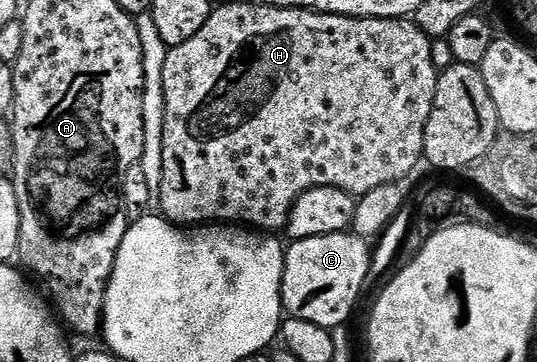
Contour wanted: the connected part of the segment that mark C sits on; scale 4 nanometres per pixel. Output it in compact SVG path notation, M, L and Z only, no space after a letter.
M336 232L319 238L292 241L285 248L281 275L281 306L292 319L315 322L330 330L348 325L349 315L361 296L365 279L370 279L370 245L360 236Z

